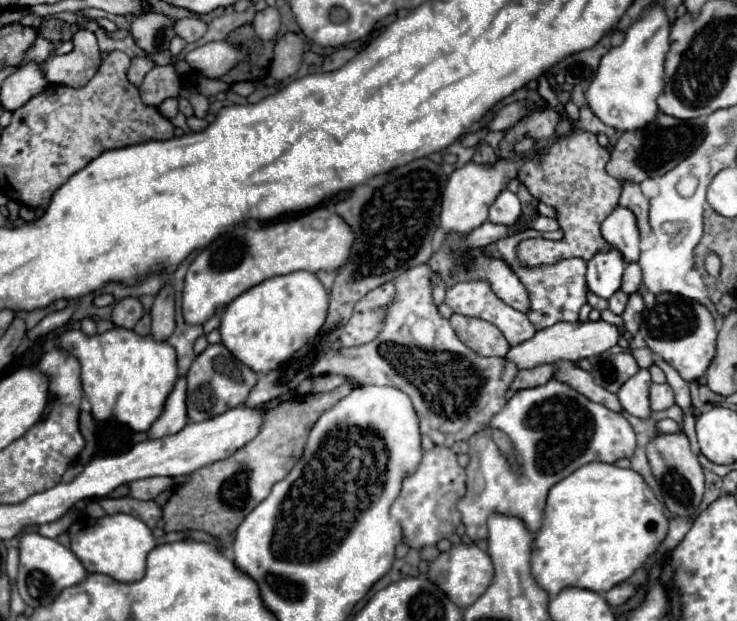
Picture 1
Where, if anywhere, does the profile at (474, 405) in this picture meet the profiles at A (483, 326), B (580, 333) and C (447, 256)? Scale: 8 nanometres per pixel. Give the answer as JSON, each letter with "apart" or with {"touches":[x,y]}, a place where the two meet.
{"A":{"touches":[469,346]},"B":{"touches":[512,361]},"C":{"touches":[431,267]}}

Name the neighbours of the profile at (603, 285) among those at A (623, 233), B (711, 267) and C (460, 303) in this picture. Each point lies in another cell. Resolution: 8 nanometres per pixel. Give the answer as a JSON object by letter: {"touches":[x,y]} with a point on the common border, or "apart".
{"A":{"touches":[621,253]},"B":"apart","C":"apart"}

